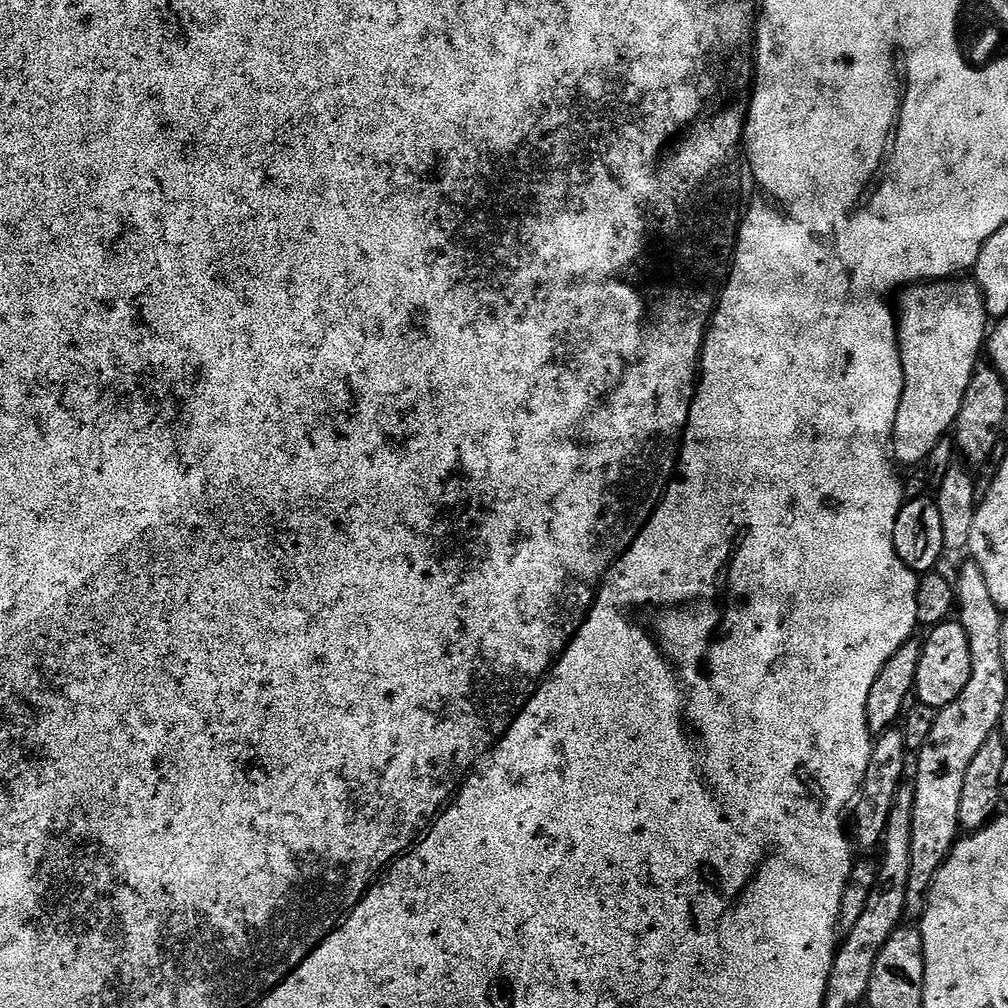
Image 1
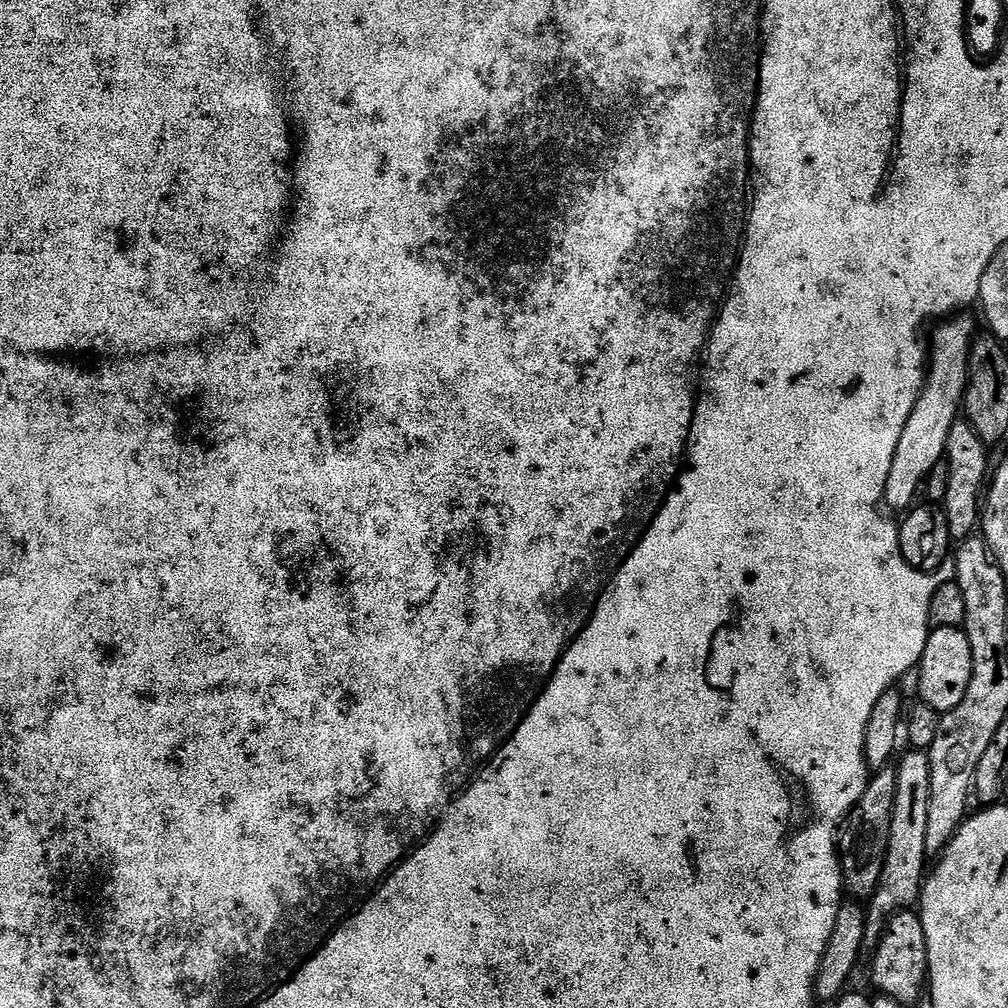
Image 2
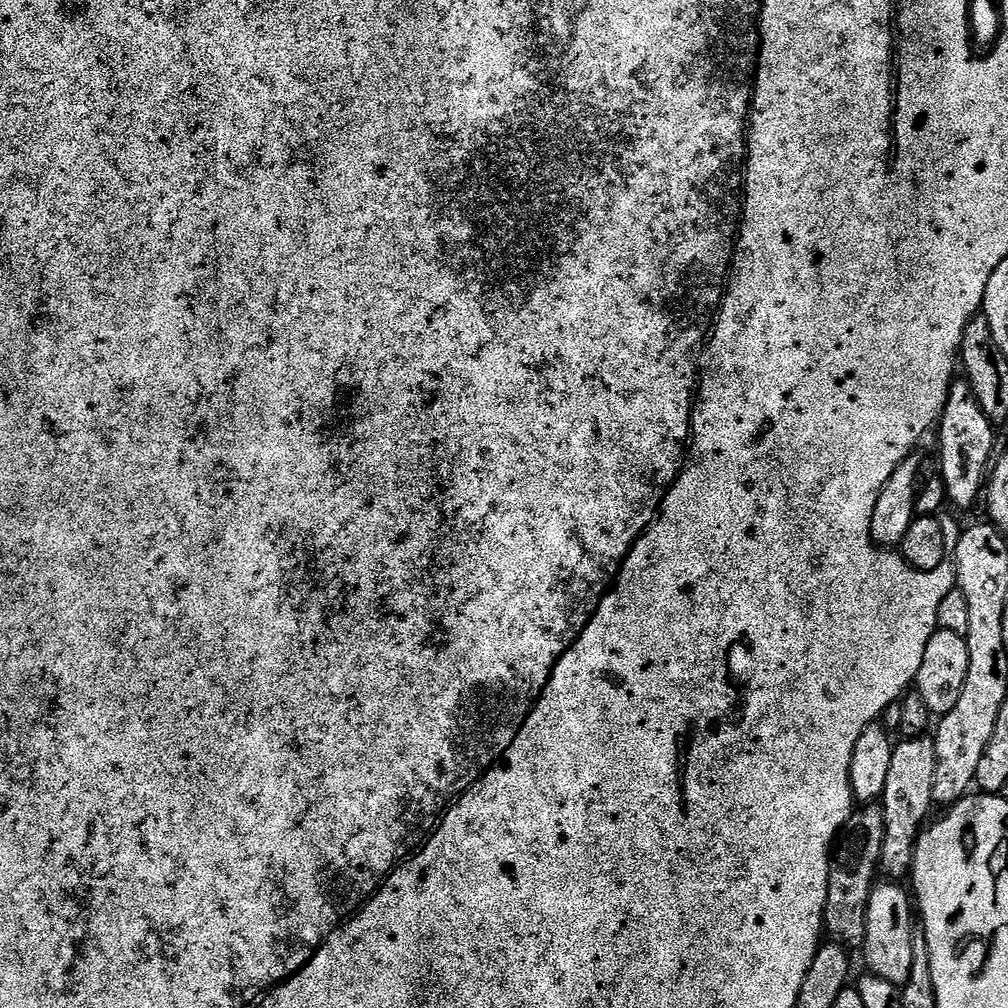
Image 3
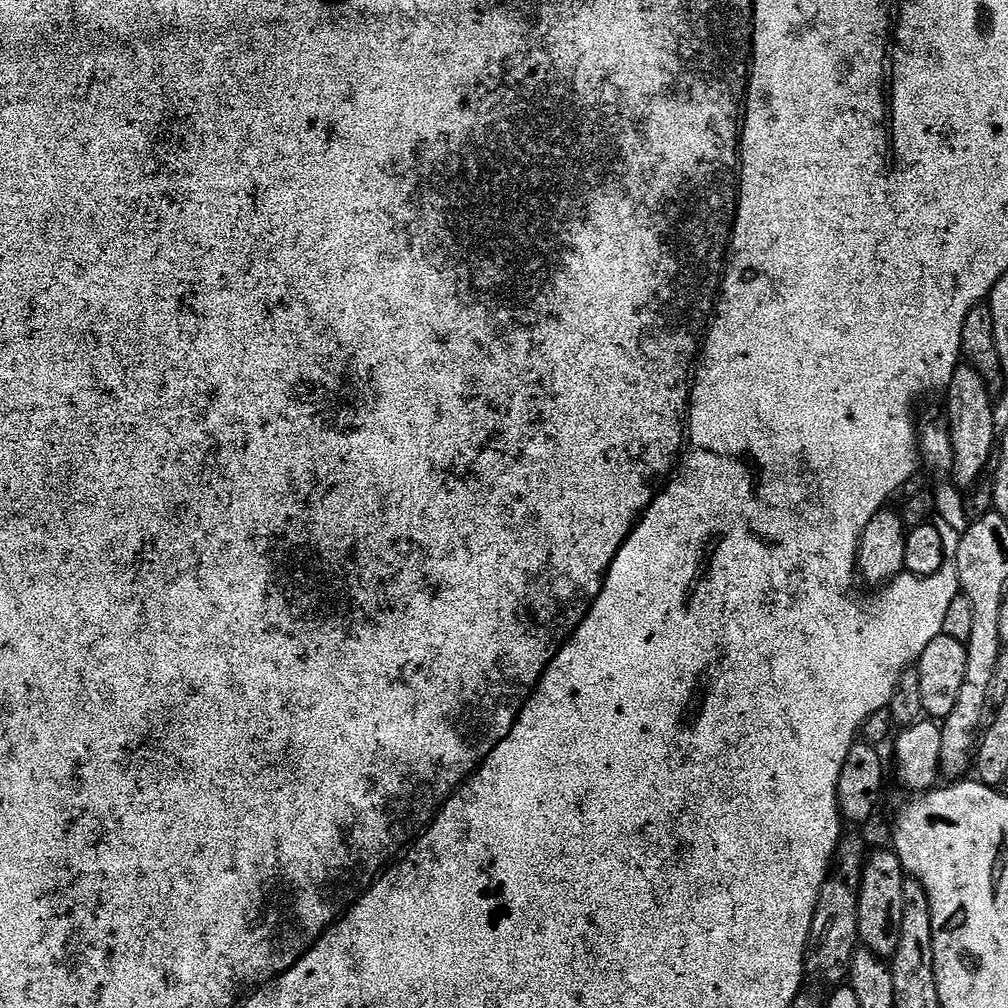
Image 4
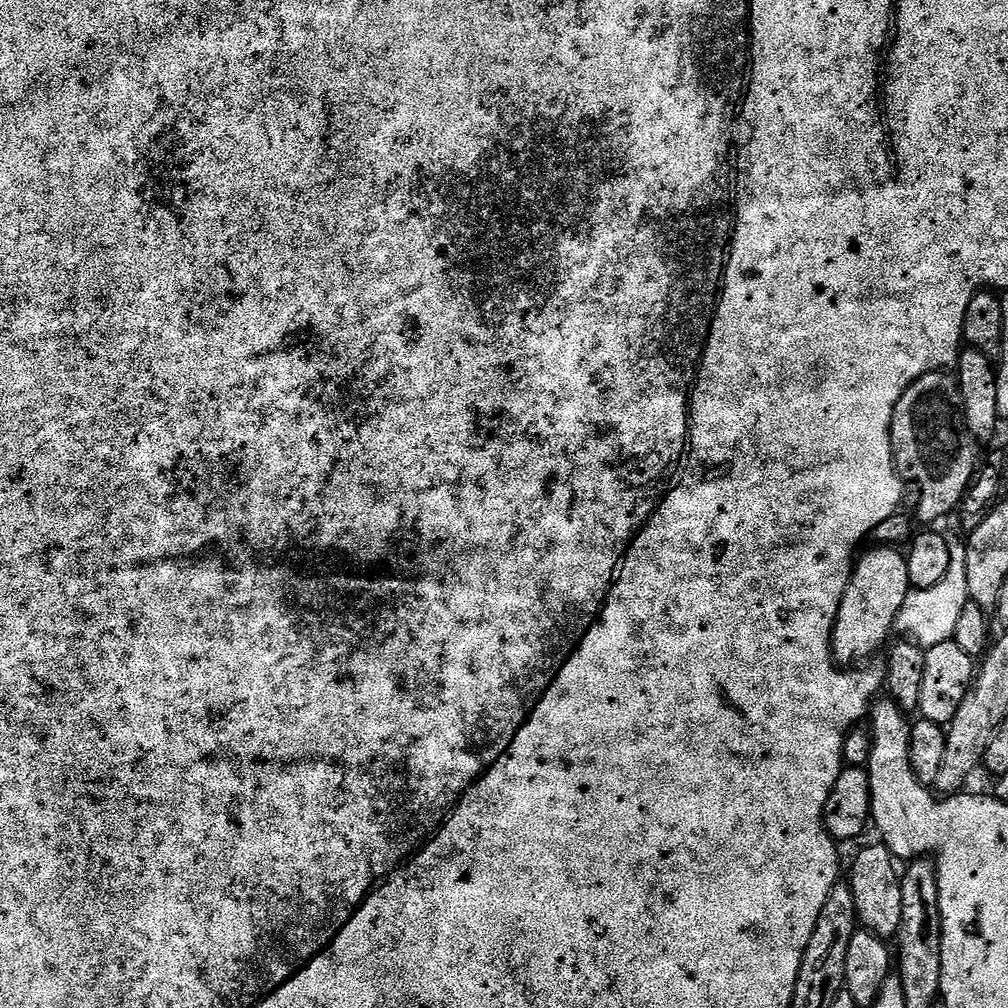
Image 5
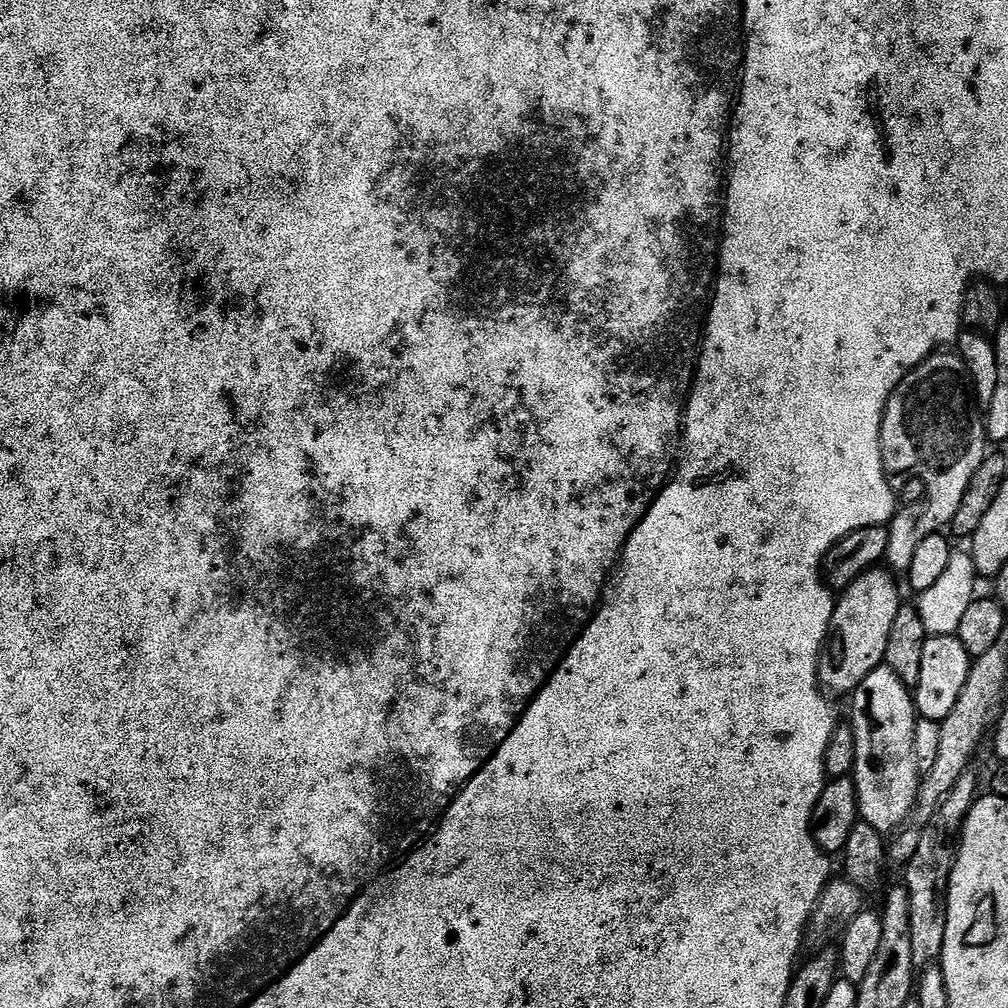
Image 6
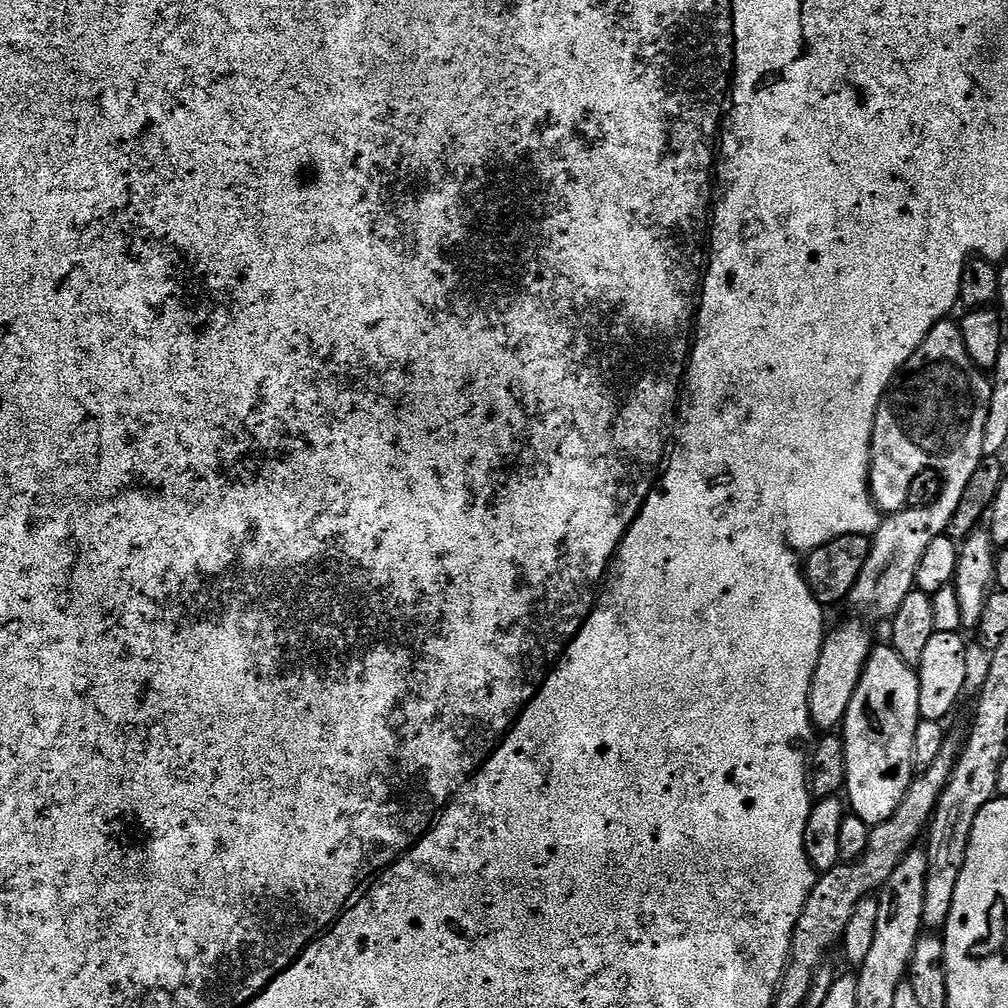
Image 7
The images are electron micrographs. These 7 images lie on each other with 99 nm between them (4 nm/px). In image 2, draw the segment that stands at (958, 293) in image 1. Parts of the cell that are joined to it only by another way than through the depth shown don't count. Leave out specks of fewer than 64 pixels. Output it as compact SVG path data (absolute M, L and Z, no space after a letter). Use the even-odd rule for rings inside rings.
M956 314L935 325L936 333L932 336L932 344L930 340L930 363L926 368L924 388L920 391L918 402L902 430L902 438L898 438L898 450L894 450L894 462L890 462L890 474L886 478L886 486L884 487L883 503L887 507L889 504L896 512L903 513L913 507L914 501L912 499L915 498L916 491L919 488L921 491L930 470L934 470L934 466L944 460L946 438L950 434L952 425L957 423L958 417L961 415L964 392L968 388L968 355L974 339L972 320L964 315L968 314Z

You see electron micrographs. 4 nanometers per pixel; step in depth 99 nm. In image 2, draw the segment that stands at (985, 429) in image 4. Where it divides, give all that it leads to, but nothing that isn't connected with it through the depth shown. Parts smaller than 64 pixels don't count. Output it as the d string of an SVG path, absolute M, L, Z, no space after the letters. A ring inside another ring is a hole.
M957 422L952 425L950 434L946 438L946 446L944 447L944 460L948 470L948 485L946 486L946 498L942 502L942 511L944 518L948 523L948 534L953 541L963 542L973 535L972 532L977 531L978 525L982 520L982 493L986 488L986 481L990 476L990 468L988 472L988 452L989 449L981 442L980 436L972 425L967 422Z

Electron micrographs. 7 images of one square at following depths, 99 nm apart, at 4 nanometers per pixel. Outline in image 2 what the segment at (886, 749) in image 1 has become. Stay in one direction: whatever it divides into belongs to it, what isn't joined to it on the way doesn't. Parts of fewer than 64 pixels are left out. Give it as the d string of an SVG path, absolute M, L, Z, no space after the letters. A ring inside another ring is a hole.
M885 766L869 779L864 787L862 798L839 821L835 829L836 855L840 861L842 888L849 897L864 902L876 891L876 883L880 877L879 871L868 872L872 863L877 863L888 842L888 831L892 821L892 806L896 793L896 774L891 767Z

